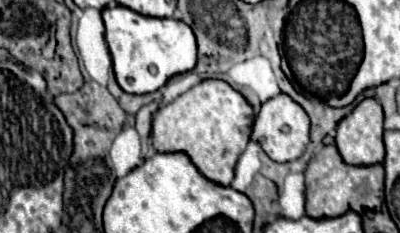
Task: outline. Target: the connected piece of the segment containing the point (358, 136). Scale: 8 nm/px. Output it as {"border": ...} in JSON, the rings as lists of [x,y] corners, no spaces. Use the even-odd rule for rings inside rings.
{"border":[[[366,97],[338,123],[336,147],[346,163],[374,165],[384,161],[382,119],[380,103],[374,97]]]}

